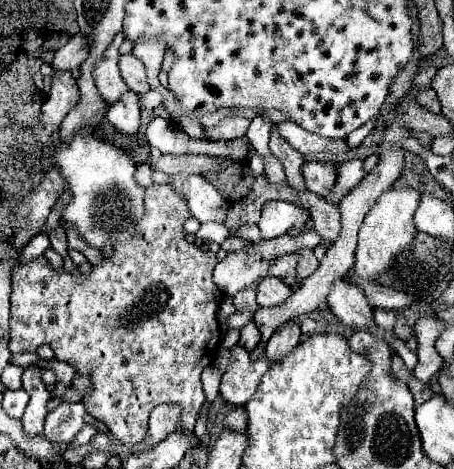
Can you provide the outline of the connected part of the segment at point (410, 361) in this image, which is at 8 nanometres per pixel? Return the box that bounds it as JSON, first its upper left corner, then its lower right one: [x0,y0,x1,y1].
[392,340,418,372]

